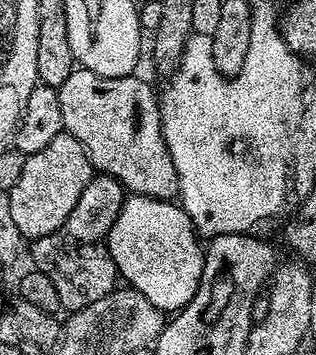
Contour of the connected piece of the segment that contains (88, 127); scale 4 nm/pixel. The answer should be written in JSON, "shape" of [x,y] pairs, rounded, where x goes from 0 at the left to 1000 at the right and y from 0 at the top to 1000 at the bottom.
{"shape":[[[241,194],[218,217],[218,228],[206,228],[206,239],[193,239],[180,254],[187,259],[187,282],[193,285],[193,330],[199,332],[199,363],[215,369],[231,386],[244,386],[244,397],[256,397],[256,408],[269,420],[269,431],[282,442],[291,473],[304,485],[351,493],[373,510],[389,530],[405,541],[434,549],[478,549],[491,561],[551,563],[566,544],[566,501],[560,499],[560,476],[547,476],[547,442],[535,442],[535,420],[516,394],[516,344],[503,327],[509,299],[506,282],[478,259],[478,245],[465,234],[449,234],[446,225],[427,223],[424,208],[399,211],[396,217],[370,217],[348,223],[345,217],[320,217],[291,200],[266,200]]]}

